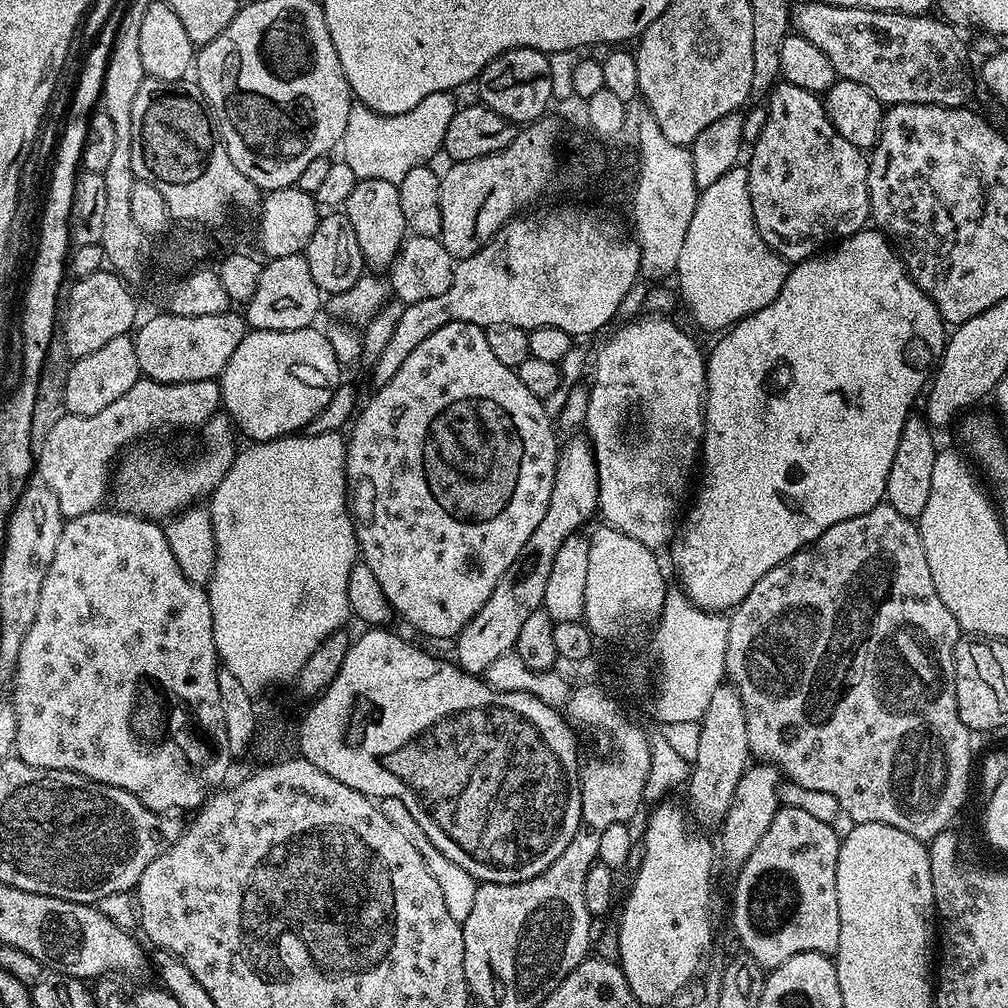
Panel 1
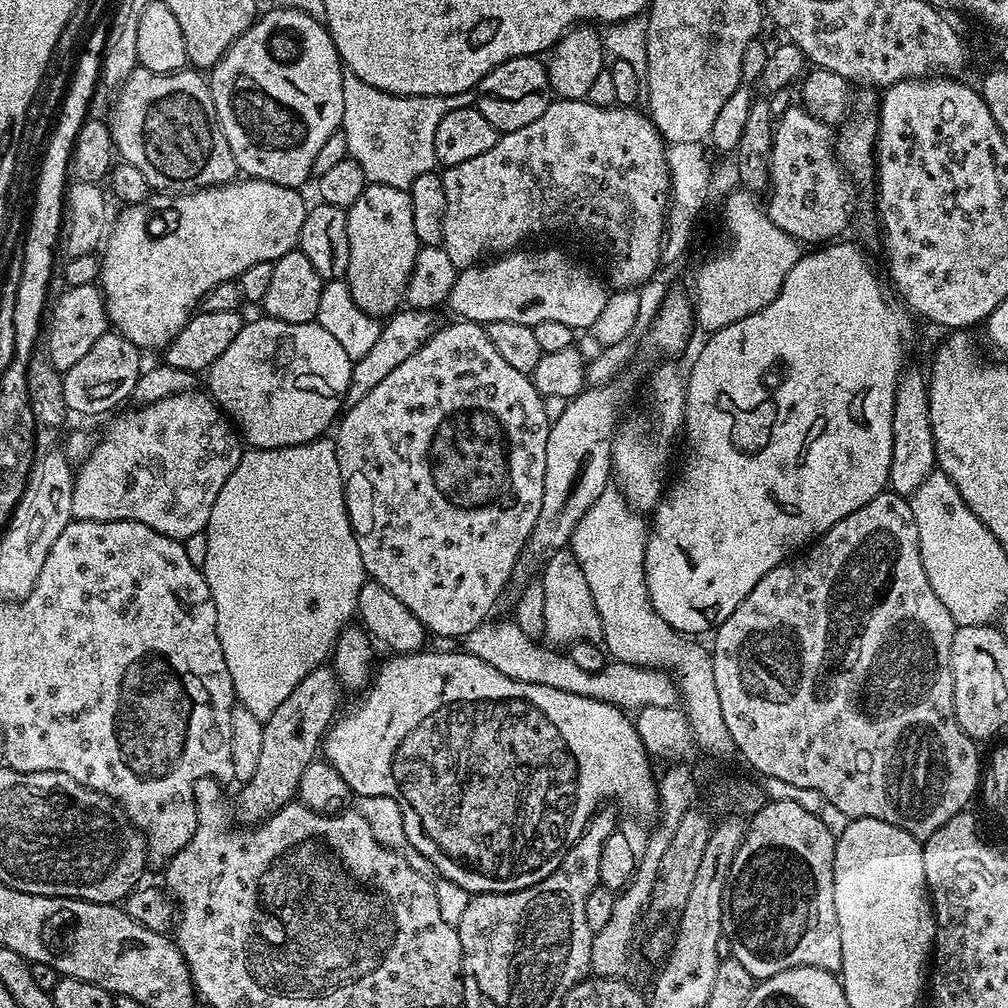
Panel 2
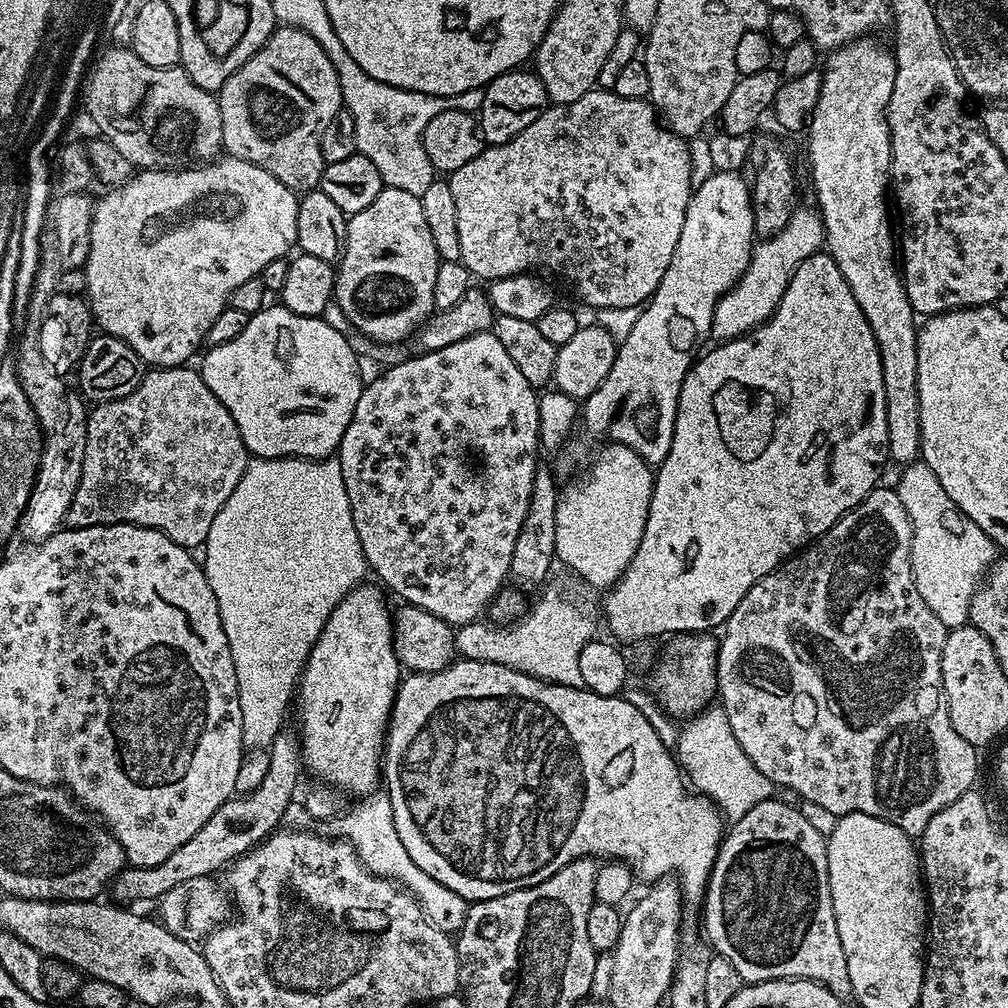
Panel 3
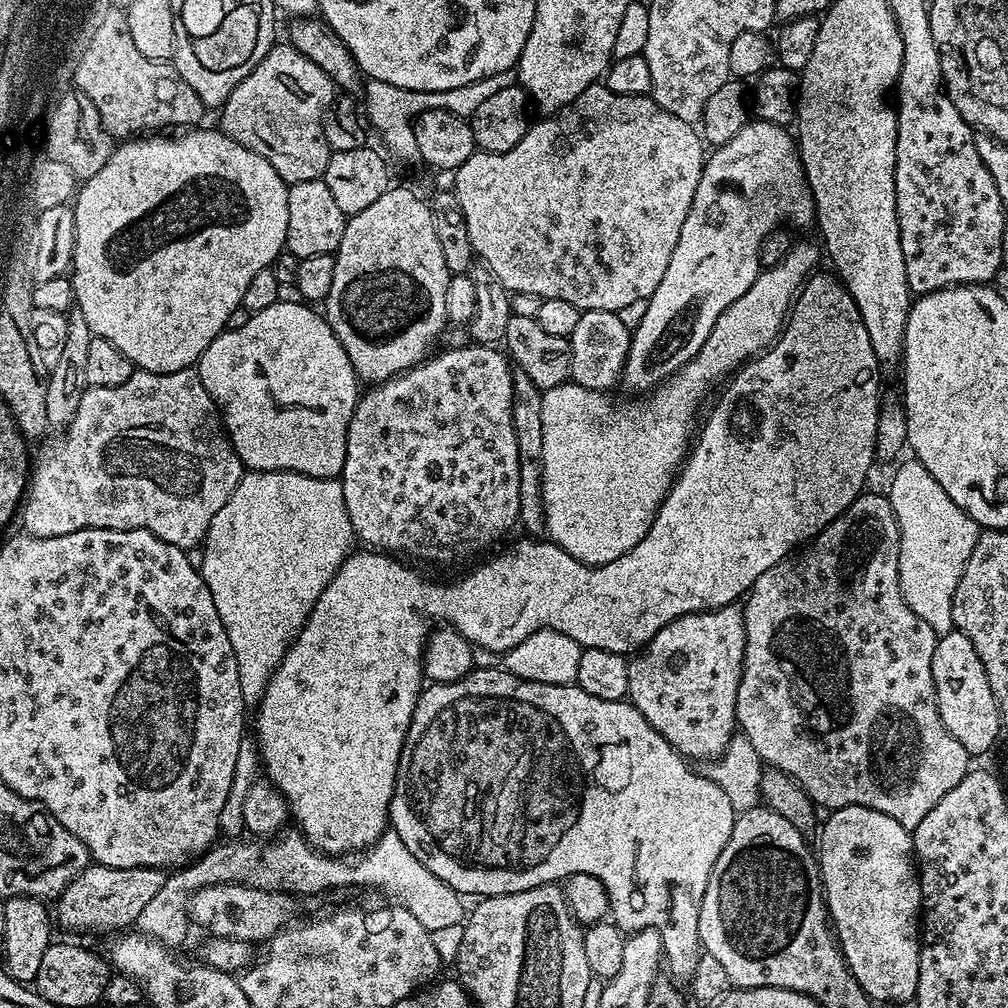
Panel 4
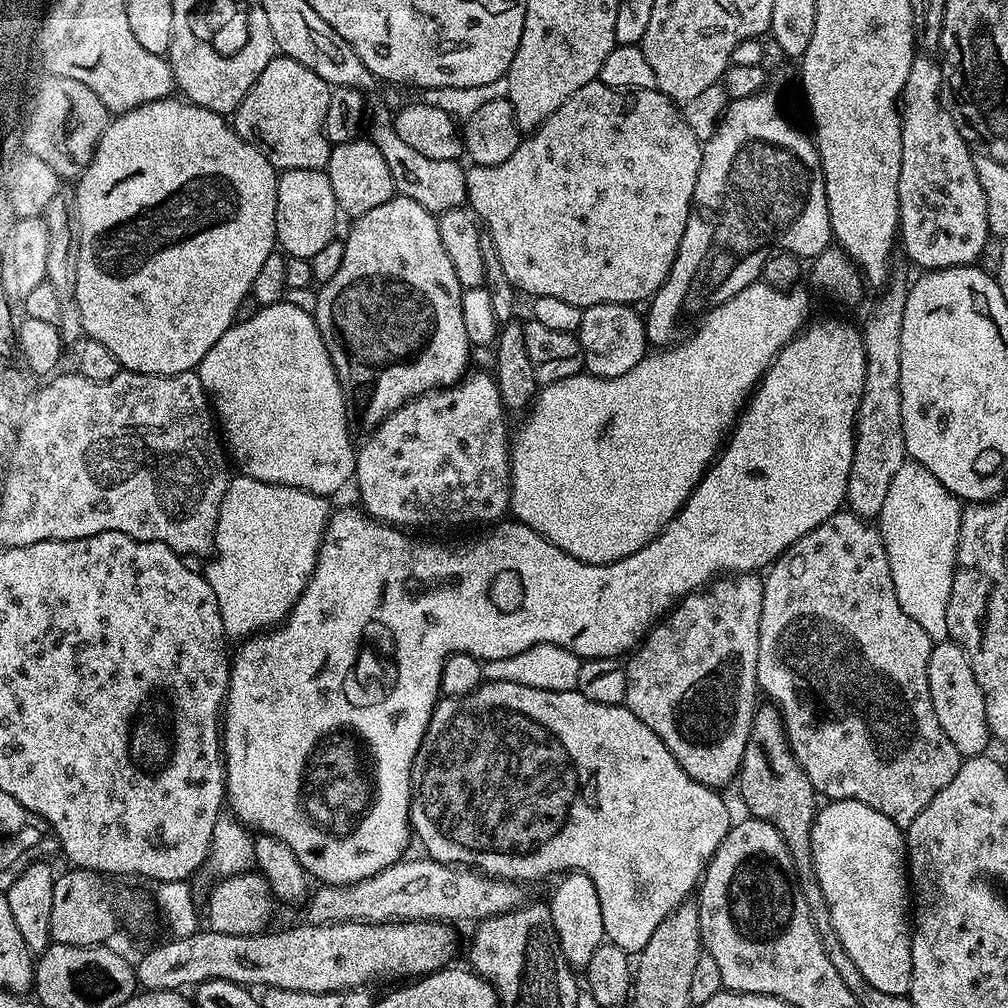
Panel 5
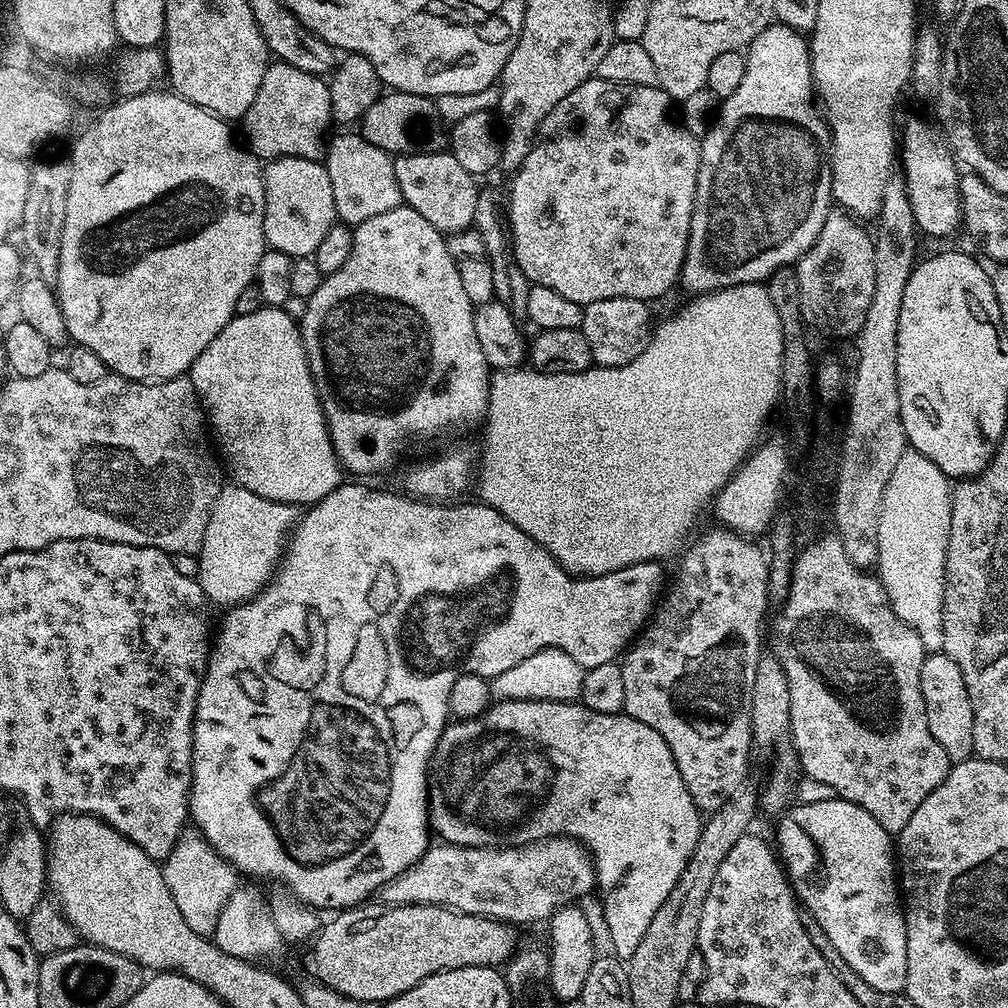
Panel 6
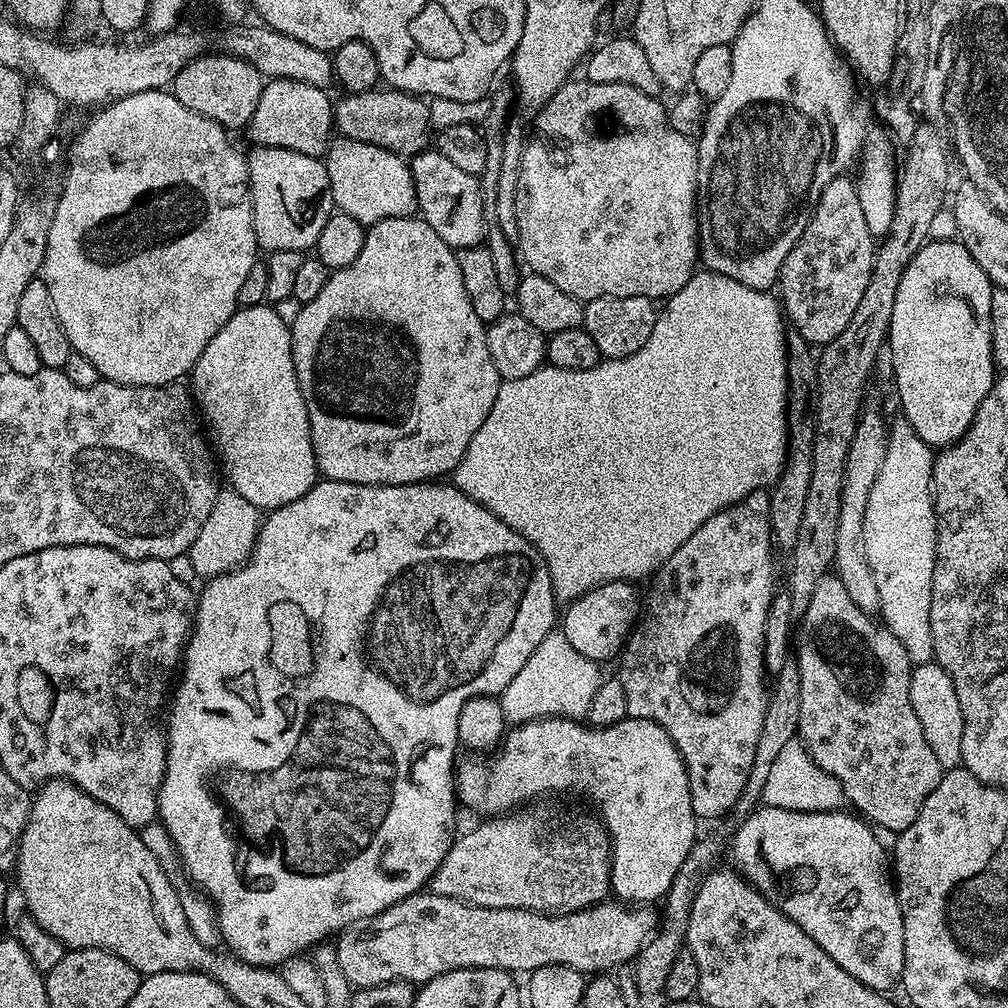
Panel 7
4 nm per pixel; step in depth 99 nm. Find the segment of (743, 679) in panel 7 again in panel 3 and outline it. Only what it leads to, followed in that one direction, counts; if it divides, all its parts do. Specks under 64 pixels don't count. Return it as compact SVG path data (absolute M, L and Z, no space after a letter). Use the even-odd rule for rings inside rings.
M682 632L667 641L664 653L652 668L656 700L672 716L691 718L717 699L716 653L718 640L712 632Z

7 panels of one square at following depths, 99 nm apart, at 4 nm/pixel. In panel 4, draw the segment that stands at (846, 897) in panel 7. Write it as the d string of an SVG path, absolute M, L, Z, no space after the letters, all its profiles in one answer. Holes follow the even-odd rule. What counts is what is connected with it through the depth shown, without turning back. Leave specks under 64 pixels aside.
M846 806L835 809L819 832L818 863L828 915L852 976L873 1002L915 1001L922 901L909 829L878 810Z

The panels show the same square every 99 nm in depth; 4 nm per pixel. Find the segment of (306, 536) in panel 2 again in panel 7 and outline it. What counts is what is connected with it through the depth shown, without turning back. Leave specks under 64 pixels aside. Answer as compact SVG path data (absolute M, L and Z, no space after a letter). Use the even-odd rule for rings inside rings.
M231 490L217 491L214 506L210 509L206 522L202 522L202 530L198 530L198 538L188 547L186 560L203 578L220 576L223 572L233 572L247 560L256 536L260 533L262 523L261 509L255 508L242 494Z

